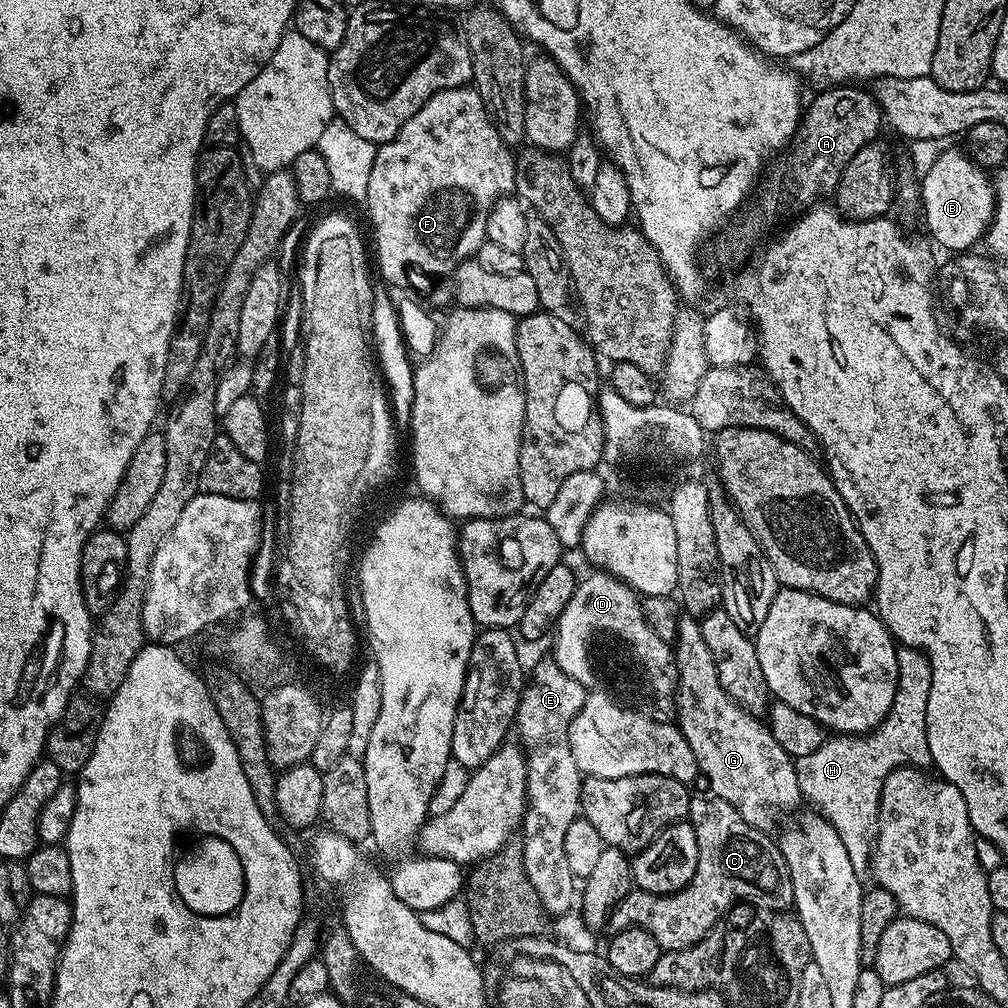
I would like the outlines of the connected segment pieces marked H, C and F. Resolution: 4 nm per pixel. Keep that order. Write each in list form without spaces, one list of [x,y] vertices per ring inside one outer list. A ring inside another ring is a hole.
[[[897,647],[896,657],[898,658],[898,682],[896,683],[896,693],[894,694],[894,702],[890,706],[890,710],[886,714],[884,721],[880,723],[871,732],[863,734],[832,734],[822,742],[822,746],[818,746],[818,750],[814,750],[811,754],[795,757],[796,773],[798,774],[798,786],[800,787],[801,797],[809,800],[811,807],[819,812],[824,819],[830,822],[830,826],[834,826],[834,830],[838,830],[838,838],[842,840],[842,846],[846,846],[846,854],[850,856],[850,866],[854,868],[856,873],[864,874],[869,871],[870,861],[872,859],[872,845],[876,843],[876,823],[878,822],[878,814],[880,813],[880,795],[882,794],[882,786],[886,782],[886,778],[896,768],[905,766],[924,766],[929,763],[928,743],[926,742],[926,702],[930,699],[930,678],[932,671],[928,665],[928,658],[918,648]]]
[[[711,794],[692,796],[692,805],[688,807],[687,819],[694,830],[694,838],[698,842],[698,866],[694,870],[694,878],[682,890],[670,892],[667,896],[660,896],[656,892],[642,892],[633,890],[622,898],[612,911],[610,924],[613,929],[641,928],[646,930],[658,942],[661,950],[669,952],[679,948],[688,948],[697,944],[713,926],[720,923],[733,911],[739,900],[749,900],[749,905],[769,910],[788,910],[792,903],[792,879],[780,853],[779,843],[771,840],[767,831],[750,826],[730,802]]]
[[[475,87],[451,88],[431,96],[392,140],[379,145],[376,150],[366,207],[376,231],[376,260],[385,276],[381,277],[392,288],[407,288],[429,305],[451,301],[456,269],[465,260],[475,257],[484,245],[494,202],[507,197],[515,187],[513,149],[502,142],[500,129],[493,124]]]

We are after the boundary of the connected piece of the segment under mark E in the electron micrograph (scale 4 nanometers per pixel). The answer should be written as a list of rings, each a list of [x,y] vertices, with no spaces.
[[[545,658],[533,666],[532,672],[530,668],[514,721],[515,735],[520,735],[518,743],[524,750],[528,791],[528,807],[524,810],[522,825],[524,870],[545,913],[552,915],[553,912],[556,916],[562,915],[571,904],[573,907],[578,892],[577,881],[570,874],[566,850],[562,850],[562,846],[570,822],[581,815],[582,774],[578,762],[574,762],[574,754],[570,754],[570,722],[582,708],[582,702],[586,702],[588,693],[585,684],[574,682],[574,678],[561,670],[555,660]]]

